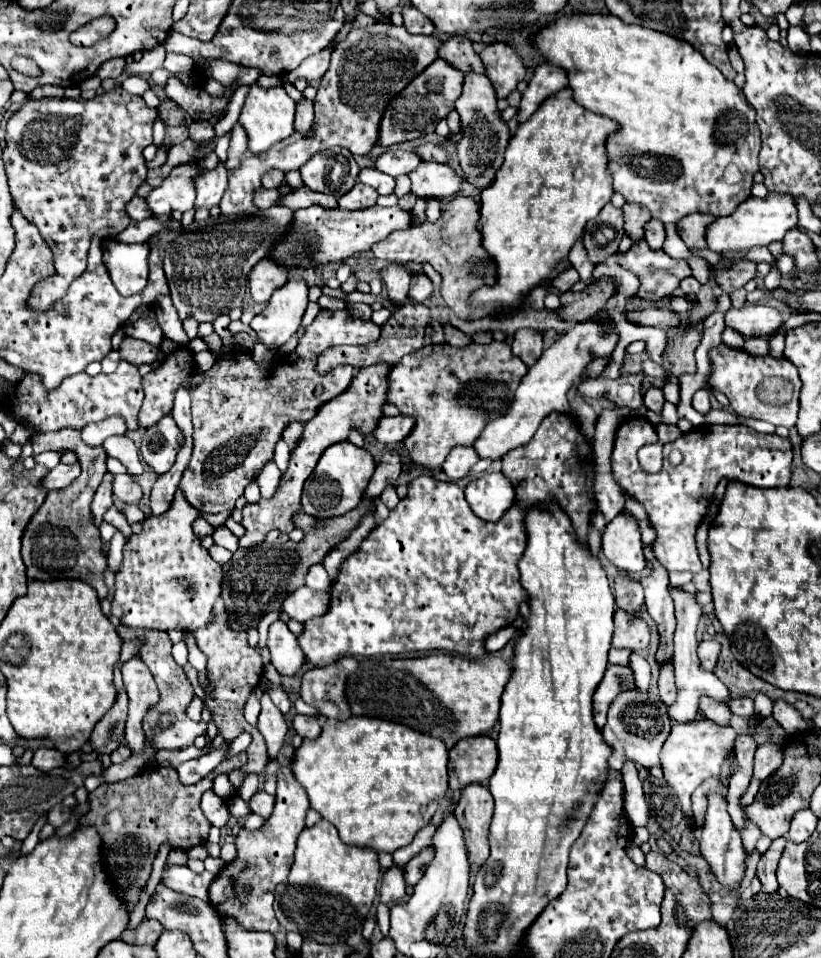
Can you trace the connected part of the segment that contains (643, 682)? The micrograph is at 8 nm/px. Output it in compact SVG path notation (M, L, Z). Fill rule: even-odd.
M633 653L631 659L629 659L629 665L631 665L633 675L635 675L635 687L637 687L639 691L647 691L649 681L651 681L649 663L647 663L643 657L639 657L637 653Z

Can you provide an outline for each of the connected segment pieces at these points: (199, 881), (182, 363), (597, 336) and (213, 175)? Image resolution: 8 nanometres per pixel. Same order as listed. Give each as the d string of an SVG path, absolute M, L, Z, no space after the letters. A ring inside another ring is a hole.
M169 865L163 869L161 881L173 891L179 891L183 895L191 895L191 897L199 897L199 899L207 901L209 899L207 889L209 889L213 879L215 879L215 875L209 871L203 871L197 875L187 865Z
M179 347L173 355L165 357L157 371L143 377L145 401L139 411L139 425L151 427L173 407L173 397L179 385L189 385L189 375L193 371L193 353Z
M613 321L577 323L571 331L559 335L555 339L555 343L543 351L539 361L533 367L529 367L527 375L519 383L519 389L515 393L515 401L511 403L507 413L501 419L491 421L481 431L479 439L473 445L475 451L479 453L479 457L481 459L485 459L485 457L487 459L501 459L507 451L525 445L533 437L533 433L537 431L543 417L547 417L551 411L569 413L571 407L567 401L567 391L573 385L573 381L581 379L583 367L587 367L587 363L591 363L591 359L611 355L613 349L617 347L617 343L619 343L619 331Z
M217 165L211 171L203 171L197 175L197 179L193 179L195 183L195 191L197 191L197 199L195 199L195 209L213 209L215 205L219 205L223 191L227 187L227 169L225 165Z

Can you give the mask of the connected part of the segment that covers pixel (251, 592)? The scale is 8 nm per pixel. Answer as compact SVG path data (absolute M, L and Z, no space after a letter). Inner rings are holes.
M359 503L355 511L349 511L343 517L331 517L331 519L321 519L319 527L311 533L305 535L303 541L293 543L287 541L283 545L271 545L271 543L261 543L249 549L237 549L233 557L223 565L223 589L221 589L221 599L227 607L227 623L233 631L249 631L255 629L259 619L267 611L281 609L283 599L303 587L303 577L307 569L315 563L321 563L323 557L327 555L329 549L333 549L339 541L343 541L349 531L359 523L359 519L373 509L373 503Z

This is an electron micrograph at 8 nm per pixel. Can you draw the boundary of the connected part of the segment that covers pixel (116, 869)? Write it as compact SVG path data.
M239 753L237 757L223 761L211 775L203 777L199 783L187 787L179 783L175 769L171 771L167 767L155 765L155 769L147 767L127 781L101 783L95 791L89 793L89 811L79 819L79 827L91 825L97 829L101 837L103 867L111 877L115 893L127 905L127 913L133 913L135 905L139 903L151 875L151 865L163 843L173 849L189 851L191 847L203 845L207 841L211 823L205 819L199 807L201 793L213 787L215 775L231 773L245 761L247 755Z

